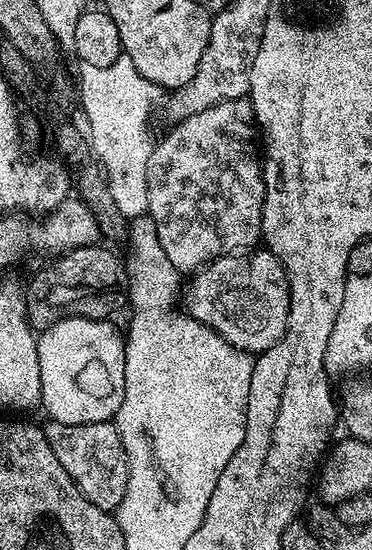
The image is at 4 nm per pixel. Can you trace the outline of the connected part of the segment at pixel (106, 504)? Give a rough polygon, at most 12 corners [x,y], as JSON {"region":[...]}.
{"region":[[112,421],[45,422],[54,457],[98,509],[115,512],[128,458]]}

